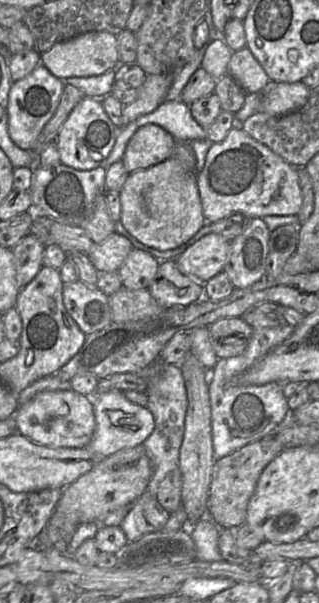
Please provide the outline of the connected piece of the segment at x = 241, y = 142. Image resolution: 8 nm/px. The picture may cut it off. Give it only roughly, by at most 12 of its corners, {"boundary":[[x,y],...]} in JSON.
{"boundary":[[239,125],[196,179],[206,222],[297,215],[297,168]]}

